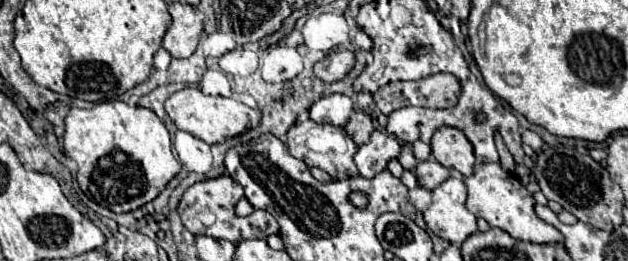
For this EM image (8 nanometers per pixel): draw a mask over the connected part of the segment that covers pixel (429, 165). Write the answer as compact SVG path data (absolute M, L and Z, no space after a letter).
M426 159L426 161L420 161L416 165L414 175L418 177L418 183L424 189L430 189L432 191L434 187L438 187L442 181L446 181L450 177L450 169L446 169L444 165L440 165L434 159Z

